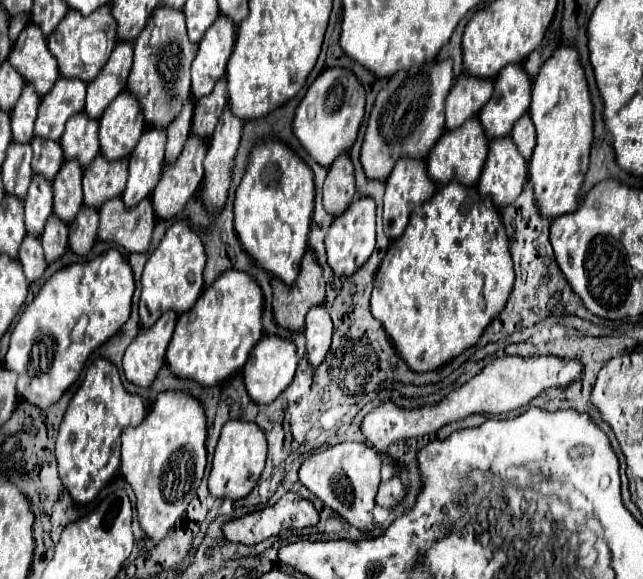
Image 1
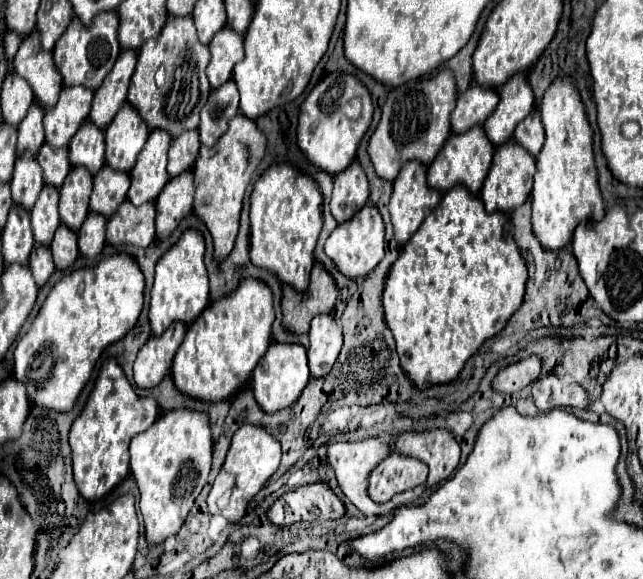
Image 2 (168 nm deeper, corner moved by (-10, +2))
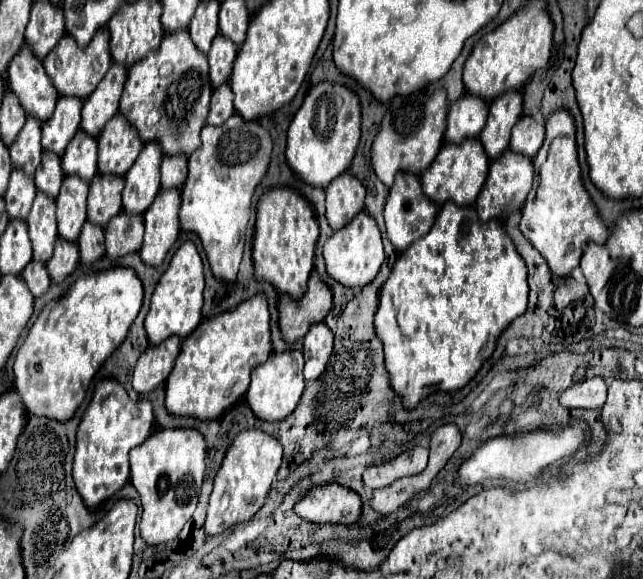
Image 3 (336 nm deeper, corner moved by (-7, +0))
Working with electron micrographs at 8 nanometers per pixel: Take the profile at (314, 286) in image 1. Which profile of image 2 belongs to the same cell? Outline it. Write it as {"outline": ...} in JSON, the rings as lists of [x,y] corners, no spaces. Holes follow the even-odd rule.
{"outline":[[[316,262],[310,276],[310,286],[304,294],[294,294],[290,286],[282,288],[282,314],[284,314],[284,328],[294,334],[306,334],[314,316],[322,312],[332,312],[338,288],[334,278],[326,272],[326,268]]]}

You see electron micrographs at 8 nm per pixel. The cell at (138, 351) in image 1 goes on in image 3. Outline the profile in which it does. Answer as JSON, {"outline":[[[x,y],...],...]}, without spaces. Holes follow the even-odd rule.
{"outline":[[[177,336],[167,338],[159,346],[149,346],[141,354],[133,370],[133,390],[143,394],[163,384],[175,366],[175,358],[179,350],[181,350],[181,340]]]}

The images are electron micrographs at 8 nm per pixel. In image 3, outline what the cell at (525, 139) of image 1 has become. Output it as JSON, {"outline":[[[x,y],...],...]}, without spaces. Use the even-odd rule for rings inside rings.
{"outline":[[[521,116],[519,124],[515,124],[515,128],[513,128],[509,148],[513,152],[533,158],[539,152],[543,138],[545,138],[545,124],[533,116]]]}

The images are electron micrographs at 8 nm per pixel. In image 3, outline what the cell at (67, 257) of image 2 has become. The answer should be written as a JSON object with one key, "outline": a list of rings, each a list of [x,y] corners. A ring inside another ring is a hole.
{"outline":[[[59,238],[55,242],[55,252],[53,252],[51,260],[47,262],[47,270],[49,270],[51,282],[55,282],[55,284],[63,282],[75,270],[77,260],[79,260],[77,244]]]}

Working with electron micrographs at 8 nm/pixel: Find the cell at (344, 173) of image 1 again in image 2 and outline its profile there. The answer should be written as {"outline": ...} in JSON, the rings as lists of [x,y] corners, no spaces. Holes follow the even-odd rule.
{"outline":[[[354,160],[346,170],[334,176],[334,190],[330,200],[332,216],[338,222],[350,220],[368,200],[368,180],[362,166]]]}

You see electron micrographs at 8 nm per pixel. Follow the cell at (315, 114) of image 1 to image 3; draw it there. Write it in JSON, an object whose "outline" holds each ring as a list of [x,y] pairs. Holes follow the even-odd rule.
{"outline":[[[321,82],[309,90],[287,132],[287,164],[307,184],[325,188],[351,166],[361,136],[359,98],[345,86]]]}

